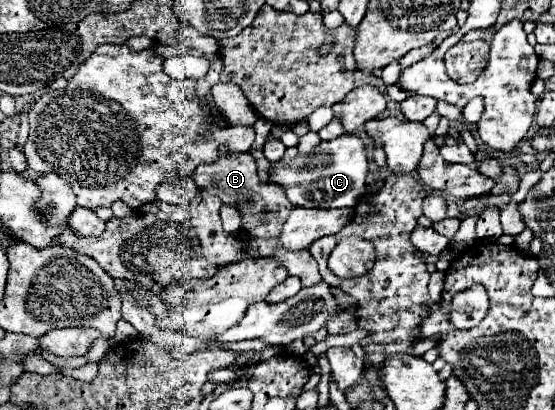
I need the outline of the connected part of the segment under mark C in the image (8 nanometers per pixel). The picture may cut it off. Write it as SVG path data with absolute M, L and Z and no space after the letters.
M341 135L333 141L321 141L313 153L297 153L297 157L283 165L271 163L267 183L277 183L285 189L287 199L293 207L305 209L333 209L333 207L355 207L359 199L367 193L365 177L367 177L367 155L365 145L355 135Z

